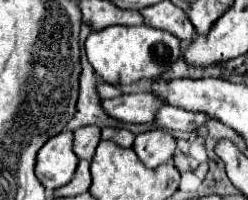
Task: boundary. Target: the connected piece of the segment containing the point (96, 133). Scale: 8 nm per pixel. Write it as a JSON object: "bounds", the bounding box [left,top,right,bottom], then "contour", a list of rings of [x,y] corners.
{"bounds":[73,126,101,160],"contour":[[[83,126],[83,128],[77,128],[73,134],[75,134],[75,140],[73,140],[75,154],[83,160],[91,160],[101,140],[99,126]]]}

